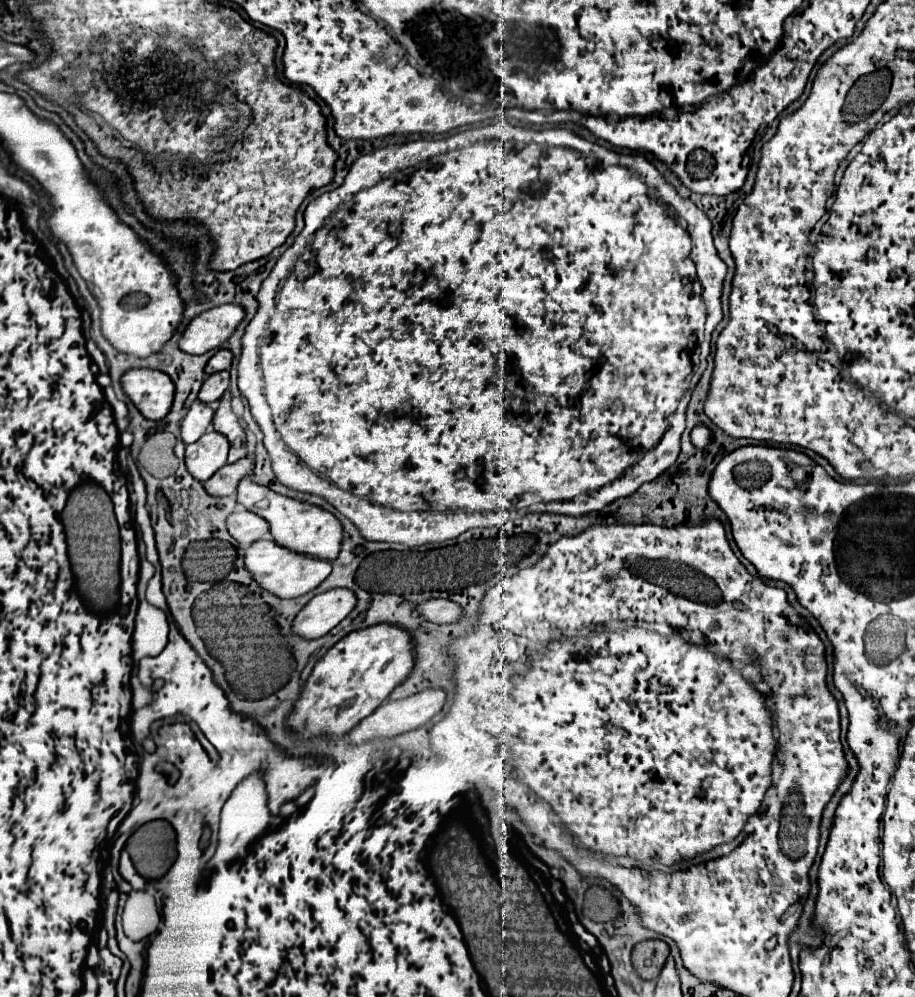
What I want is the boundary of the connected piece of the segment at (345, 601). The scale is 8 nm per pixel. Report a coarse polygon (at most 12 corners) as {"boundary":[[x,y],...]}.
{"boundary":[[347,588],[313,596],[295,616],[293,634],[315,640],[355,608]]}

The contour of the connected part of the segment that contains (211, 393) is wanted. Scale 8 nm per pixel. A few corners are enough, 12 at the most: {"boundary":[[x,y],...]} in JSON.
{"boundary":[[229,372],[205,378],[199,400],[211,404],[229,388]]}

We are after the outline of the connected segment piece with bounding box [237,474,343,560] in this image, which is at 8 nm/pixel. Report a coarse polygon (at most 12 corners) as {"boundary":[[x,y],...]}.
{"boundary":[[253,474],[237,502],[267,520],[279,546],[319,560],[341,550],[331,512],[279,496]]}

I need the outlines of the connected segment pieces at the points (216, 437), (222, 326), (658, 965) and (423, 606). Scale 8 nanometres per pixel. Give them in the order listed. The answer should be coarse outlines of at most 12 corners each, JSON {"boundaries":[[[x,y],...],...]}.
{"boundaries":[[[215,430],[185,446],[185,466],[209,480],[227,462],[227,438]],[[237,304],[205,310],[185,326],[179,348],[205,354],[243,318]],[[663,940],[633,948],[631,962],[643,980],[655,980],[669,956]],[[425,600],[415,612],[435,624],[457,622],[461,606],[451,600]]]}

